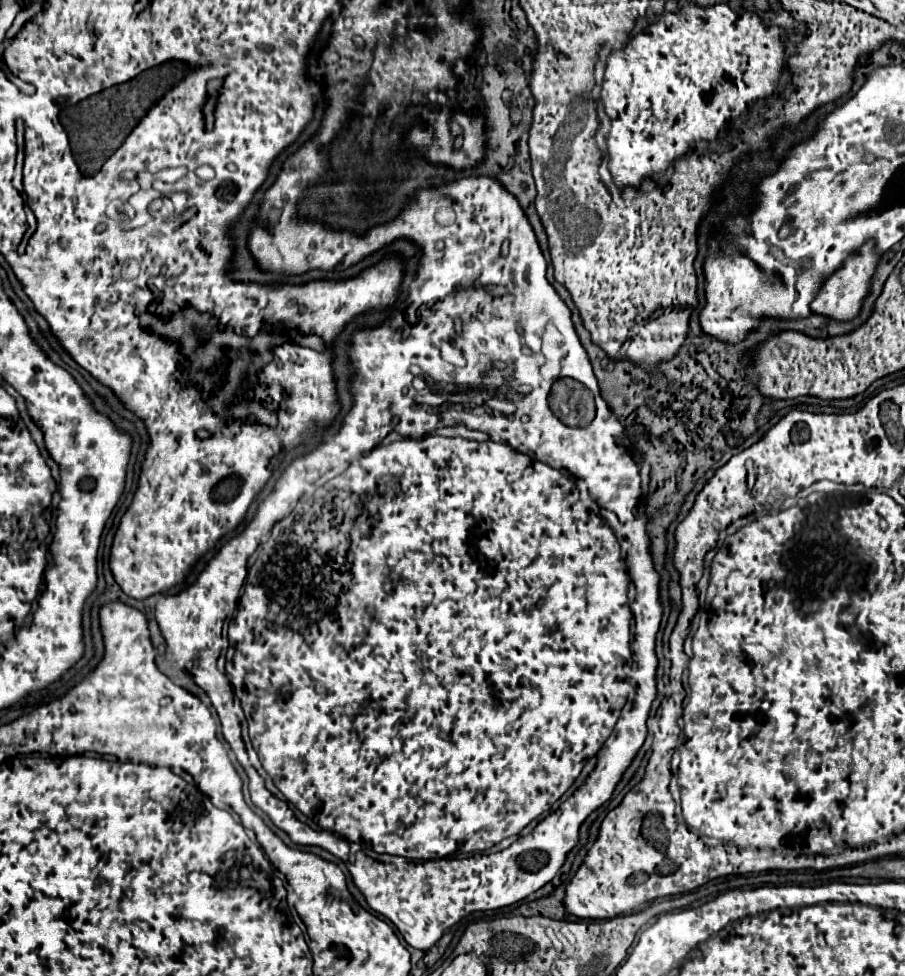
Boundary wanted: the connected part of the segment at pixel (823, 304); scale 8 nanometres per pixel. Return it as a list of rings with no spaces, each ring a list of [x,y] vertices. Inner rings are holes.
[[[866,244],[862,248],[862,252],[858,254],[858,258],[846,260],[846,264],[832,278],[828,278],[828,282],[824,284],[824,288],[820,290],[816,300],[810,304],[812,312],[824,314],[824,316],[830,316],[830,318],[836,318],[836,320],[854,318],[858,314],[858,310],[860,310],[860,304],[862,304],[864,296],[870,290],[870,278],[872,278],[874,270],[876,270],[878,260],[880,260],[880,256],[872,250],[872,244]]]

